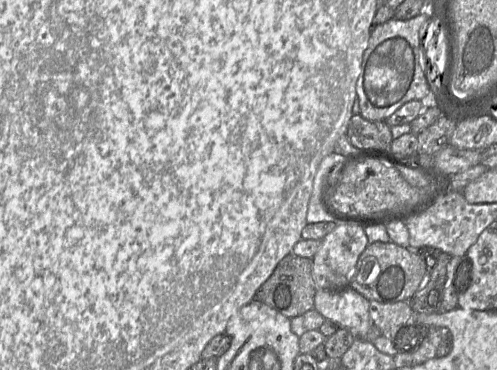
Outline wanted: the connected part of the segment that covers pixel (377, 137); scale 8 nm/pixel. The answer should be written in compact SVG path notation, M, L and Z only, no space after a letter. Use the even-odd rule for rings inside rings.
M360 114L351 118L346 137L354 147L364 151L388 151L393 141L390 126L385 121L370 121Z

